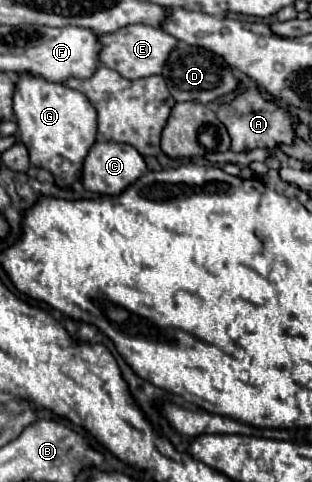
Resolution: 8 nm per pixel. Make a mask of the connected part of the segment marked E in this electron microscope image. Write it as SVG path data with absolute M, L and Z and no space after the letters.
M146 24L124 26L122 30L118 30L114 34L100 36L100 40L104 44L104 50L100 52L102 64L116 70L124 78L146 78L146 76L162 74L166 58L170 58L170 54L174 52L174 46L178 44L178 40L174 36L162 32L160 28L146 26Z

